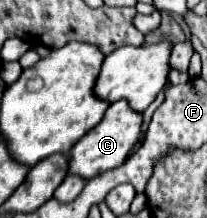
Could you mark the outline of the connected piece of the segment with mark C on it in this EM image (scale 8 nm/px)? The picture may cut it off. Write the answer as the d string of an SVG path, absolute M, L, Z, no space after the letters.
M116 101L106 109L106 115L102 117L102 121L90 129L72 149L70 149L70 167L68 171L72 175L80 175L84 181L102 175L104 171L112 169L112 167L120 167L120 163L124 163L124 159L128 157L130 147L136 143L138 135L140 135L140 123L142 123L142 115L132 111L128 107L128 103Z

